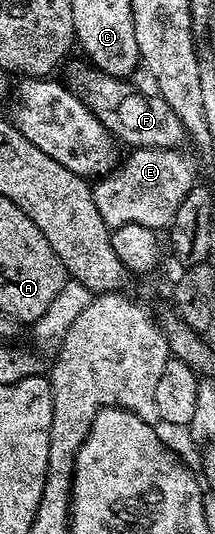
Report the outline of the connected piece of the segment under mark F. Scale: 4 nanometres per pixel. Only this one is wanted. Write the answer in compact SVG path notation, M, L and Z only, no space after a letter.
M94 66L86 67L72 70L69 87L75 95L82 98L87 109L102 122L105 130L109 130L120 145L129 144L132 149L178 149L183 144L181 142L185 140L185 131L182 120L160 95L142 96L139 92L131 92L130 86L120 77L100 72Z

